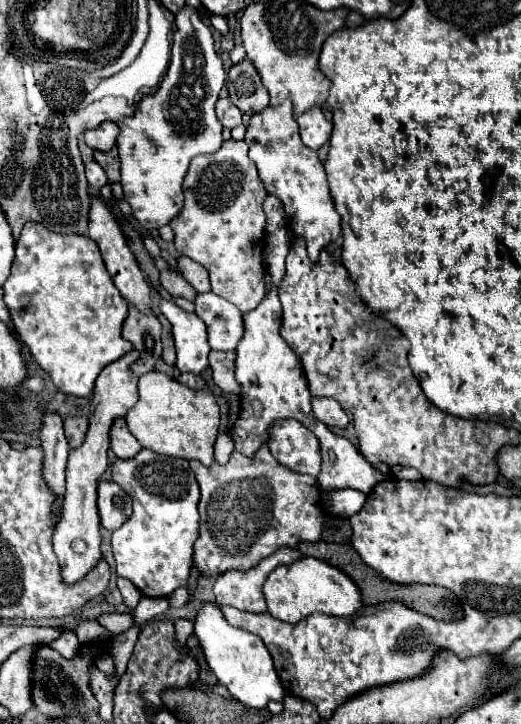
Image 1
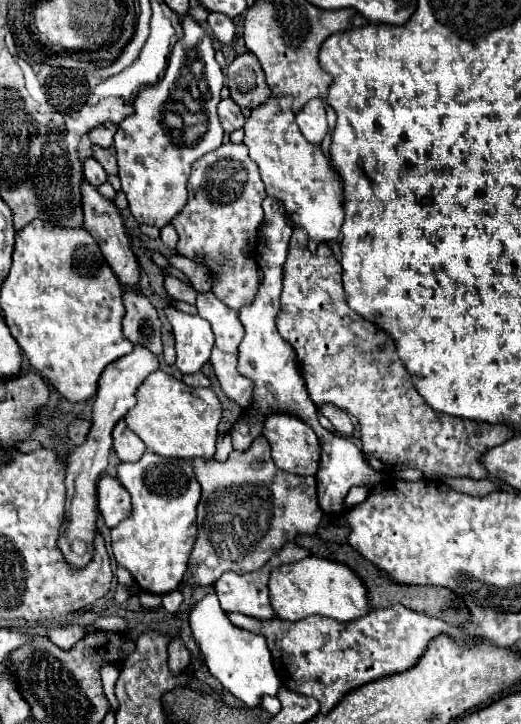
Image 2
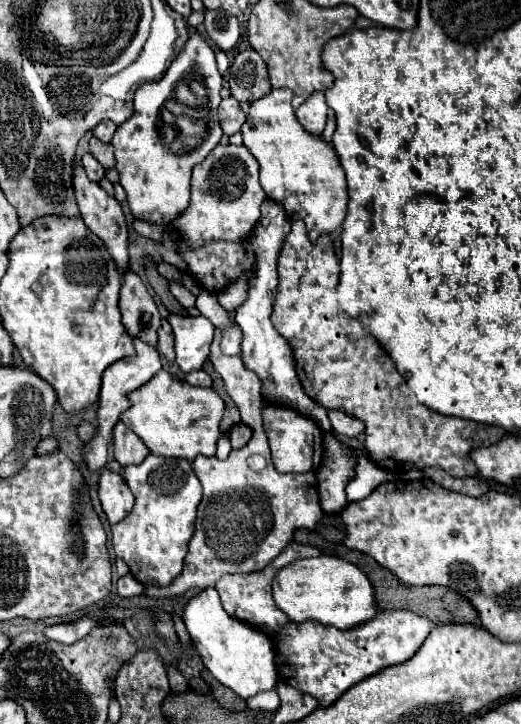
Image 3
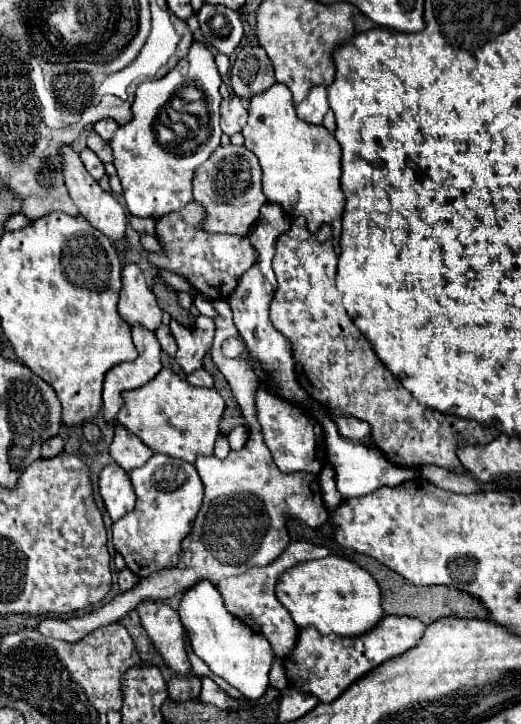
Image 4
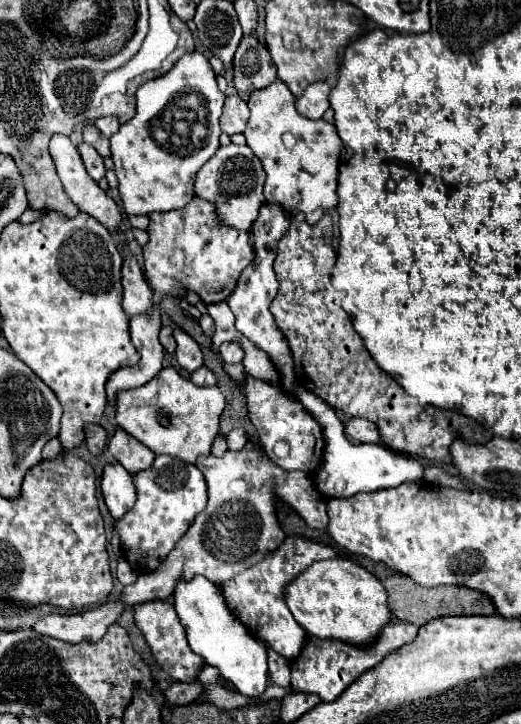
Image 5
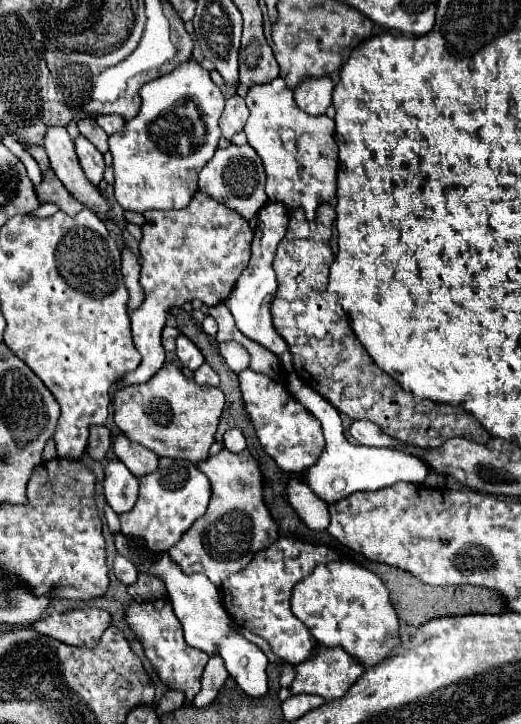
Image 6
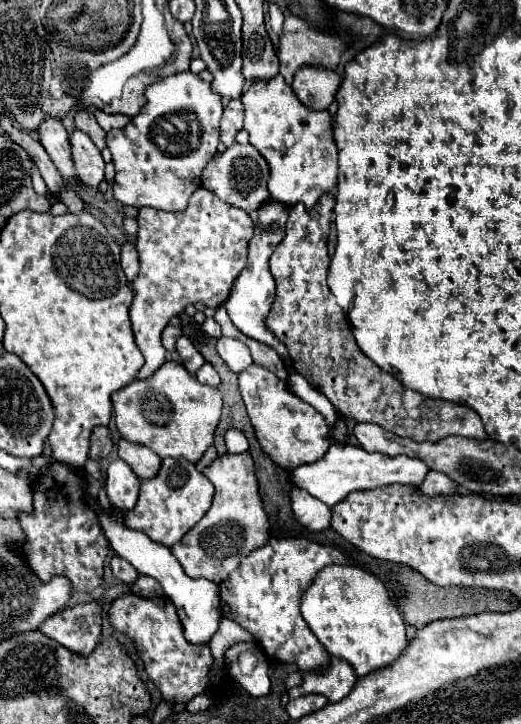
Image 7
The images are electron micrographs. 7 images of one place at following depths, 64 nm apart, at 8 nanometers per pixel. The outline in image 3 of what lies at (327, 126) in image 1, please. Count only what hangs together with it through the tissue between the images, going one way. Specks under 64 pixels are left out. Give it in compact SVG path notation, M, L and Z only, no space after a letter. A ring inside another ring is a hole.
M316 92L296 110L296 116L306 132L318 136L324 132L324 126L326 126L326 110L328 106L324 102L324 94Z

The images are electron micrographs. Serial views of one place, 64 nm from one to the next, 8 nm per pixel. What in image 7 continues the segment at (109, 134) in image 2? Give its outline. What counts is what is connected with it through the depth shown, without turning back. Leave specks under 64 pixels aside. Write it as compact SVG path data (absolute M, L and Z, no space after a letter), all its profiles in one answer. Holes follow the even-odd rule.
M96 110L94 116L96 116L98 124L100 124L106 132L110 132L110 130L114 130L114 128L124 128L124 126L130 122L128 116L120 116L120 114L104 114L102 110Z

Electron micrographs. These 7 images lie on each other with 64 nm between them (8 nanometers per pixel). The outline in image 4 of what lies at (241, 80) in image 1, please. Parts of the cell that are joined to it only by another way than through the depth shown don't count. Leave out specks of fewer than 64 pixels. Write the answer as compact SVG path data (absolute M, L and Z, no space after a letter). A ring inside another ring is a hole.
M260 46L238 50L230 68L230 86L238 98L250 98L274 84L272 64Z

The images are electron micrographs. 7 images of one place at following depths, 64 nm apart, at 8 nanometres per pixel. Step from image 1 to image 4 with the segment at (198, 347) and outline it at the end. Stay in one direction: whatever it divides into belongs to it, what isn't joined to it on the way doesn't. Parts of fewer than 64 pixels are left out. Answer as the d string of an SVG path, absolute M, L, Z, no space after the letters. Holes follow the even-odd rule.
M199 315L192 328L188 328L176 320L170 320L170 330L178 344L176 362L182 366L182 370L186 374L198 370L202 366L202 358L208 354L208 350L212 346L215 335L213 319Z

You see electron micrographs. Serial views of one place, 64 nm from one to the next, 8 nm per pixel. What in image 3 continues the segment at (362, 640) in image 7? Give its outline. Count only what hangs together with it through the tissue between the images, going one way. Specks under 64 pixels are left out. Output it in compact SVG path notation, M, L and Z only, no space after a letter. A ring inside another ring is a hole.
M336 556L296 560L280 568L272 582L272 594L276 606L284 610L292 622L318 620L322 624L348 630L376 616L376 602L370 580L358 566Z

